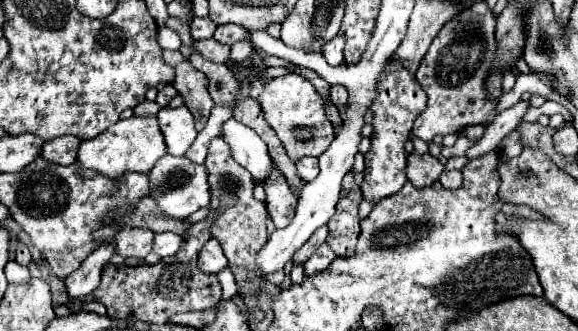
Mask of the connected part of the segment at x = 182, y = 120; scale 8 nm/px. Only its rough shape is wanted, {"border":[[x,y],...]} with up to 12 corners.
{"border":[[185,105],[157,113],[169,155],[185,155],[197,137]]}

